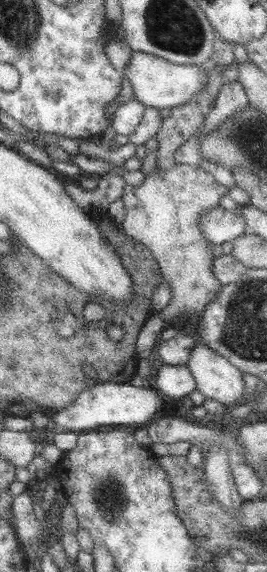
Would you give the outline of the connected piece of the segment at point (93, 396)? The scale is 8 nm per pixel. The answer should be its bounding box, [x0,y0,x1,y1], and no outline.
[50,381,163,433]

